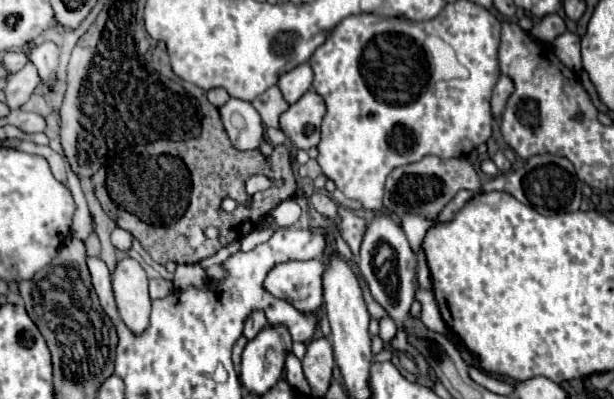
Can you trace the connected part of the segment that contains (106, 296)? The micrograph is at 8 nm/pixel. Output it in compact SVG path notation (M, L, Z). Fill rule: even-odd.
M89 257L87 265L89 265L93 287L99 295L99 303L101 303L103 311L111 317L113 323L119 323L119 313L117 313L117 307L115 307L113 291L111 291L111 273L109 273L107 265L97 257Z

